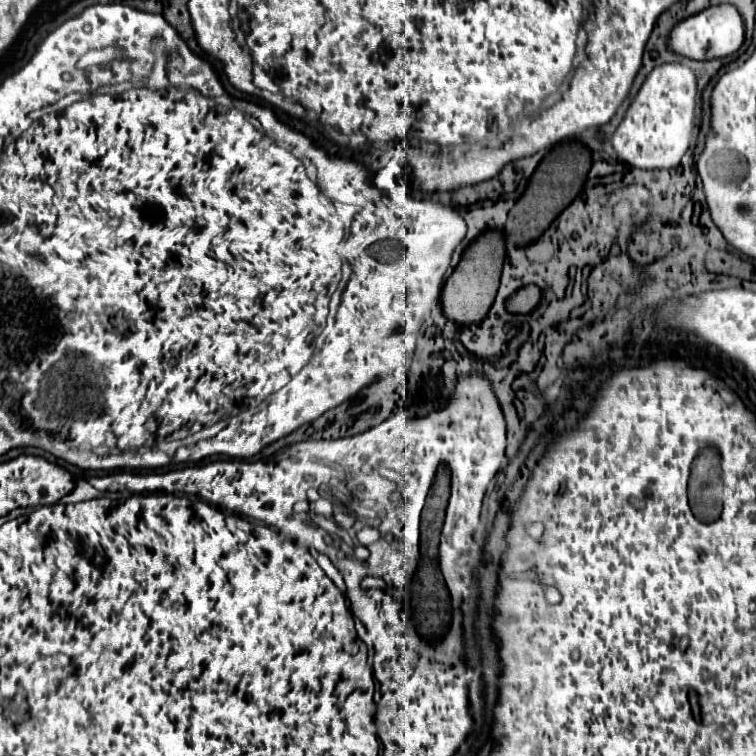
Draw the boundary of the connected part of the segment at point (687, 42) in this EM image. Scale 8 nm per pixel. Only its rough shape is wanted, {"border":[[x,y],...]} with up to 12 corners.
{"border":[[727,4],[681,20],[667,50],[691,60],[733,54],[743,18]]}

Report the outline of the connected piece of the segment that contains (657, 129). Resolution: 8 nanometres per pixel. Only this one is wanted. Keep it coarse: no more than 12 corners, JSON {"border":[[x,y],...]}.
{"border":[[657,66],[613,134],[637,168],[673,168],[695,128],[695,74]]}

